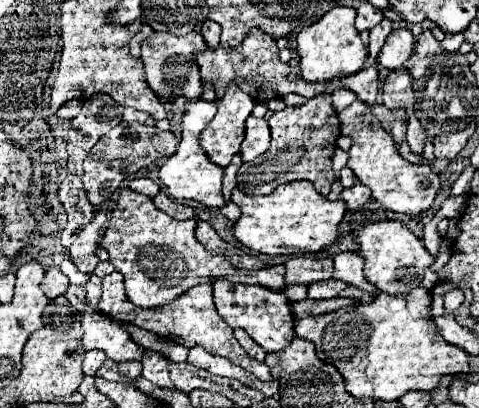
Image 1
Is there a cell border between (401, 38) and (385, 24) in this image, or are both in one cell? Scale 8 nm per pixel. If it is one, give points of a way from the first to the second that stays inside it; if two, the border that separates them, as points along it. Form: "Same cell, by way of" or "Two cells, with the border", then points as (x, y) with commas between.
Two cells, with the border (376, 63), (378, 51), (382, 48), (382, 45), (385, 43), (387, 36), (389, 36), (389, 34), (394, 30)

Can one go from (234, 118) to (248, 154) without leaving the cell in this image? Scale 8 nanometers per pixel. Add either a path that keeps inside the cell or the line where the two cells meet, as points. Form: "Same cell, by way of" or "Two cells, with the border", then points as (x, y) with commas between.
Two cells, with the border (240, 153), (241, 144), (245, 139), (245, 122), (247, 121), (247, 118), (250, 115), (252, 115)

